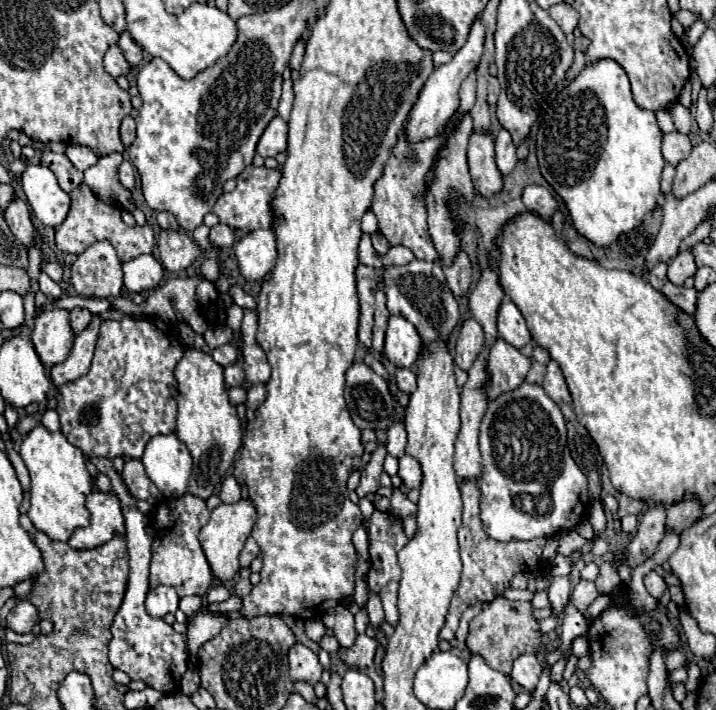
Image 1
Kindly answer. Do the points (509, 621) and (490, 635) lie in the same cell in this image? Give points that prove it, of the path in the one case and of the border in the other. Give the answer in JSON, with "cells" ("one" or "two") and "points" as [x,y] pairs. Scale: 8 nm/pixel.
{"cells":"one","points":[[500,621]]}

